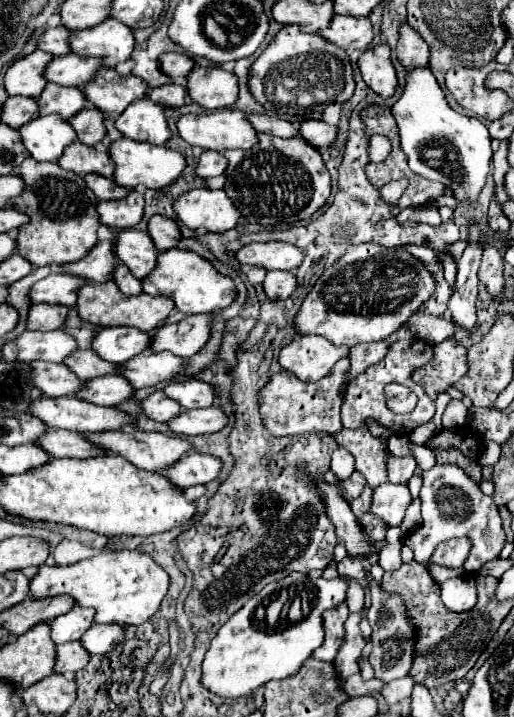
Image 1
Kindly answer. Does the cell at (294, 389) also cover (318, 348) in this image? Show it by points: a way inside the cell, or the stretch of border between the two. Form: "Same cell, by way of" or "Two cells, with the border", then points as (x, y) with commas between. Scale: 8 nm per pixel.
Two cells, with the border (282, 369), (291, 371), (301, 381), (317, 382), (330, 375), (331, 371), (334, 370), (334, 366), (339, 361), (349, 358)

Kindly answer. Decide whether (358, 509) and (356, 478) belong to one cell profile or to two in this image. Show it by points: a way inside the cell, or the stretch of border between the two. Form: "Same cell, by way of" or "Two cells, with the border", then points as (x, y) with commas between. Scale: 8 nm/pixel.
Two cells, with the border (349, 502), (351, 502), (353, 499), (356, 499), (357, 497), (359, 497), (359, 495), (361, 495), (366, 484)

